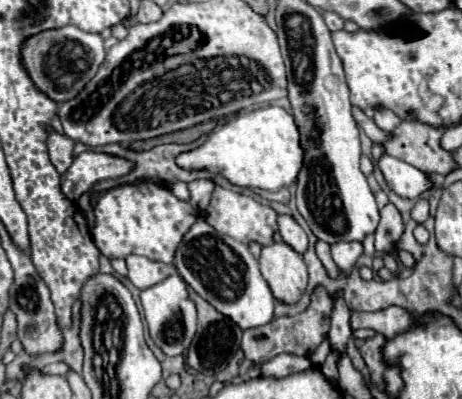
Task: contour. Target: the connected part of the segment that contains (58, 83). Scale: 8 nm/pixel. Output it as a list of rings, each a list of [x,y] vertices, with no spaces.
[[[72,25],[34,35],[22,47],[24,67],[28,69],[34,85],[56,103],[74,99],[84,89],[84,85],[96,75],[100,63],[104,61],[104,55],[104,39],[100,35],[86,33]]]

